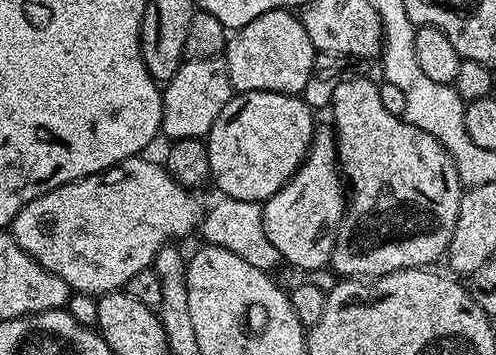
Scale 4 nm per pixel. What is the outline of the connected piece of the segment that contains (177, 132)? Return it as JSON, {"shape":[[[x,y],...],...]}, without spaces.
{"shape":[[[220,56],[214,58],[185,59],[178,74],[166,81],[162,88],[162,132],[169,141],[182,138],[195,140],[207,137],[208,132],[222,114],[226,102],[234,95],[228,64]]]}

